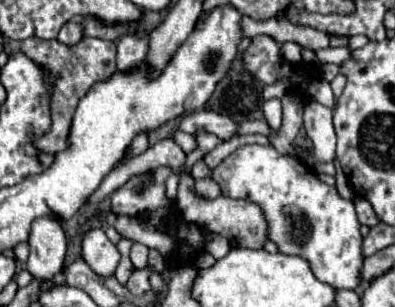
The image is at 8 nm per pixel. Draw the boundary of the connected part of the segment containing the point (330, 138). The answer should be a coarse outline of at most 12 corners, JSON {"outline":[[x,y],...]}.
{"outline":[[320,103],[304,109],[304,129],[312,155],[304,159],[332,161],[336,135],[334,111]]}

